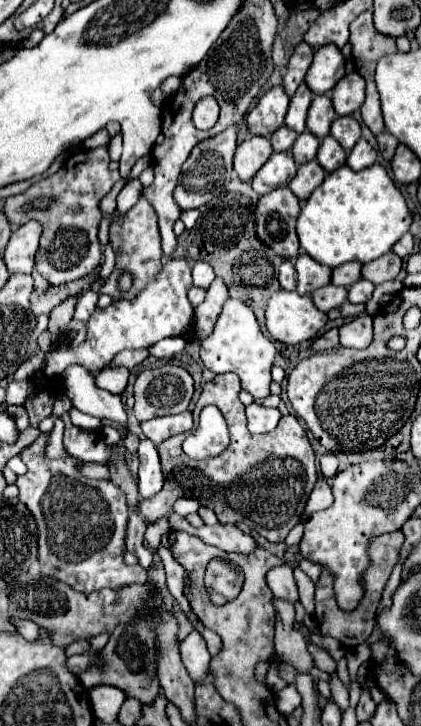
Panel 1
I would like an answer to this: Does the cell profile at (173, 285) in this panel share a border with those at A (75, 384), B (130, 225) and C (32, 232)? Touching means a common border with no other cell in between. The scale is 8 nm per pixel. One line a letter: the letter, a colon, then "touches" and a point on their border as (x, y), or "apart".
A: touches (77, 364)
B: touches (142, 288)
C: apart

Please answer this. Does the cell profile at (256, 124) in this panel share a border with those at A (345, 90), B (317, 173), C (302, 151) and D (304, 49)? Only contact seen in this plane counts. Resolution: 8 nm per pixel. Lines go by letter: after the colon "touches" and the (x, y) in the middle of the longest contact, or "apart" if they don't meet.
A: apart
B: apart
C: apart
D: touches (284, 89)

